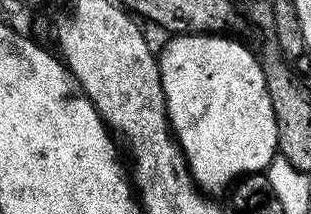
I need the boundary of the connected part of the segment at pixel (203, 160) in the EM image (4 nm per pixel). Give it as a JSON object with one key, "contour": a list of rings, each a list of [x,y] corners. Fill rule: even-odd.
{"contour":[[[175,35],[158,52],[159,77],[163,96],[167,99],[167,119],[179,148],[187,158],[187,168],[200,188],[207,193],[230,188],[245,175],[266,172],[276,158],[277,121],[273,117],[273,105],[269,105],[269,93],[263,76],[259,56],[235,37],[218,35]]]}

